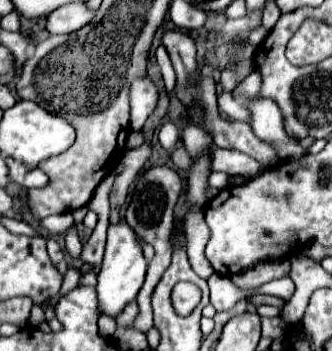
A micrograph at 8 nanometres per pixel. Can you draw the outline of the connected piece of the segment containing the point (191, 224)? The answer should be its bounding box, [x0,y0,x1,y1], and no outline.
[186,211,214,279]

